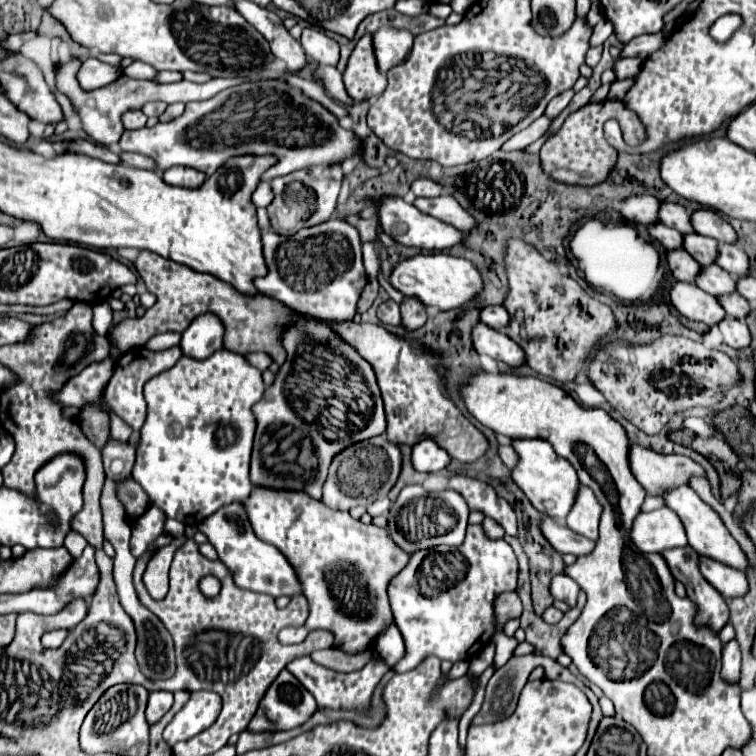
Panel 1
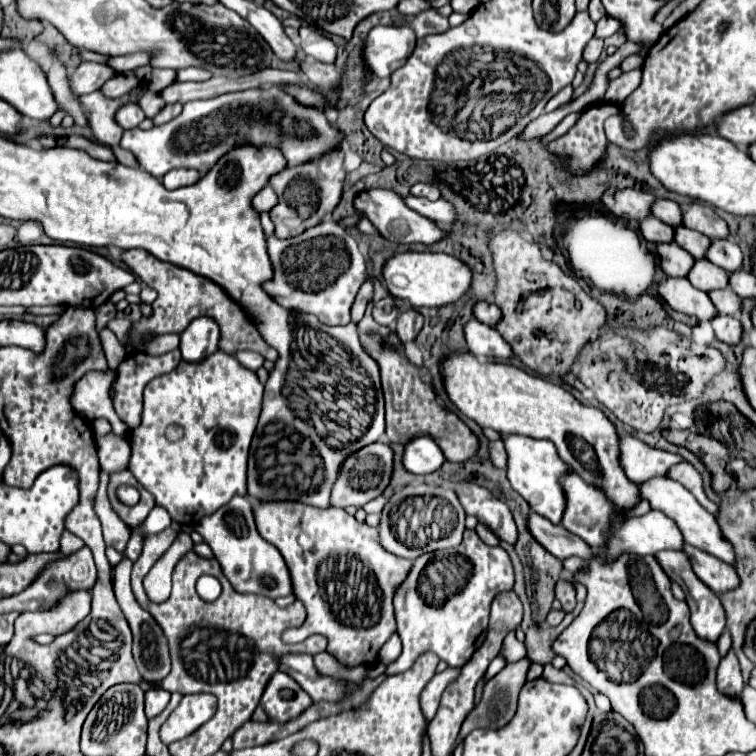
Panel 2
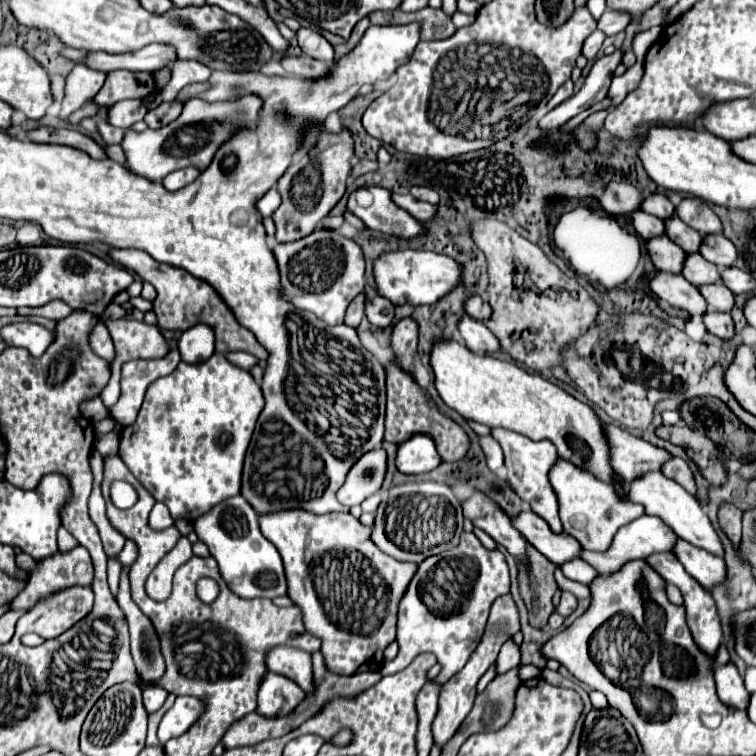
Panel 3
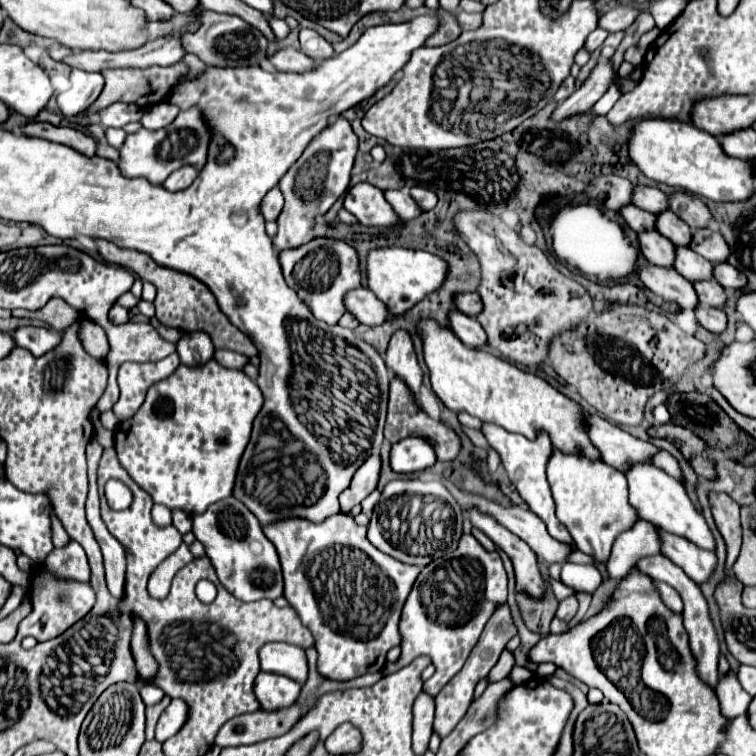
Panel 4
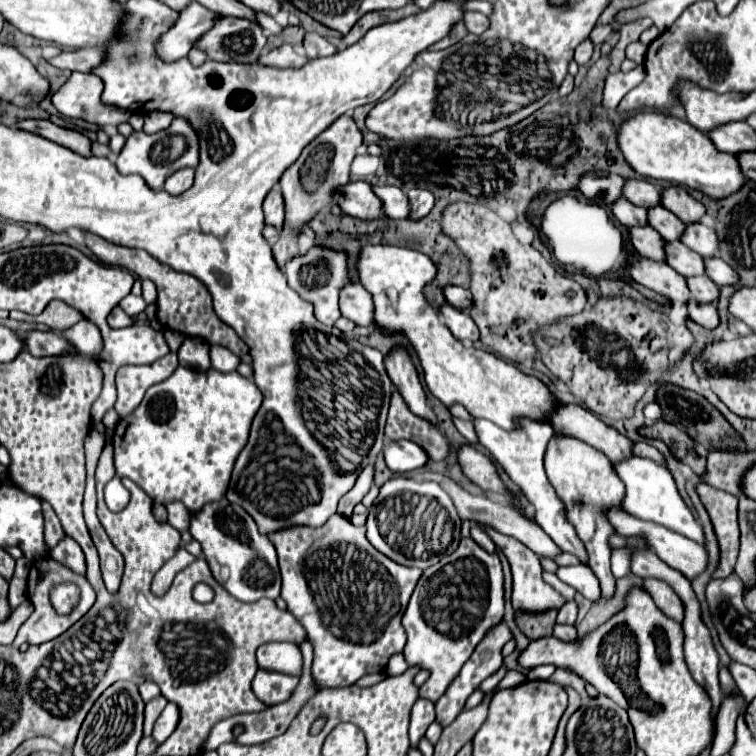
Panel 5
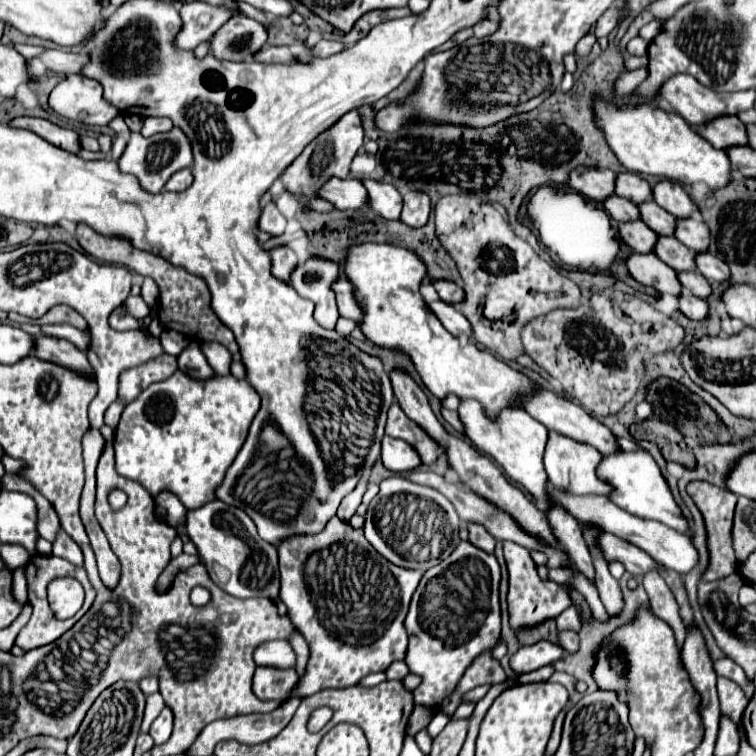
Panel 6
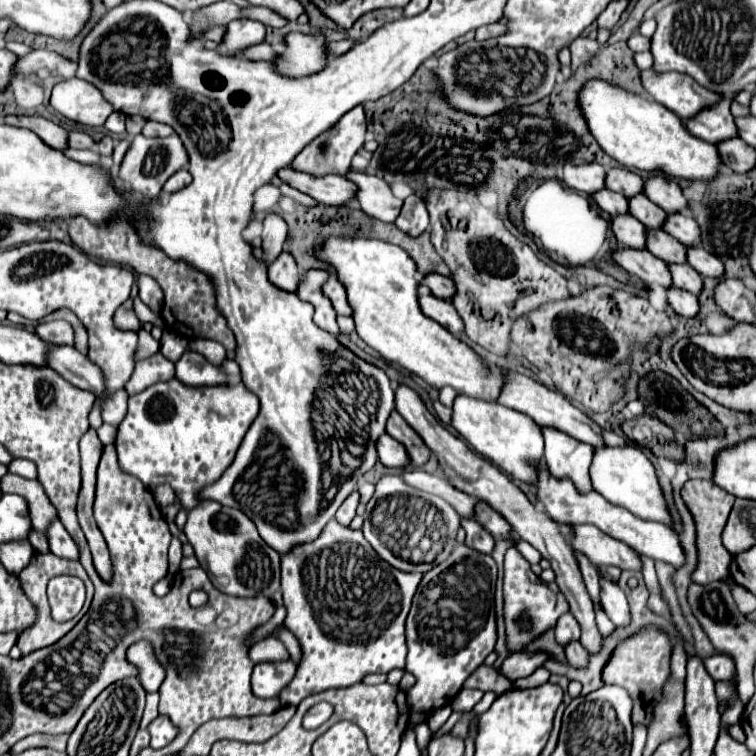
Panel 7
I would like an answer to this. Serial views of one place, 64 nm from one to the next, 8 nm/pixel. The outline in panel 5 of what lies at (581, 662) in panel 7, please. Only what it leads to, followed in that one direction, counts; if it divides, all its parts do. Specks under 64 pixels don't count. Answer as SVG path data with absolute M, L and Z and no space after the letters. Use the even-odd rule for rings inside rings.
M556 624L556 626L554 626L554 636L562 638L562 640L574 640L576 628L570 626L570 624Z

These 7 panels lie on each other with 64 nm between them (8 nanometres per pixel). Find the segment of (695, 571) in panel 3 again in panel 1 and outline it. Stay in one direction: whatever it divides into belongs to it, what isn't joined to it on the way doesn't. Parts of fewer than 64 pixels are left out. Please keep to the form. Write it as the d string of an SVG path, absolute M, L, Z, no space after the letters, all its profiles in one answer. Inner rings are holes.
M702 556L700 558L700 572L724 598L744 596L748 592L746 574L736 568L726 566L722 562L716 562L716 560Z

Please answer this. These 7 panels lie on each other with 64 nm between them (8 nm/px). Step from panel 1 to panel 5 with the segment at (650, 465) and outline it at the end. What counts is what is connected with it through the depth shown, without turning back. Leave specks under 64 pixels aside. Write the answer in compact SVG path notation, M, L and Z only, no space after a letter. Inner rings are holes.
M560 404L548 418L556 430L598 448L614 464L634 456L634 442L628 436L604 424L596 414L578 404Z

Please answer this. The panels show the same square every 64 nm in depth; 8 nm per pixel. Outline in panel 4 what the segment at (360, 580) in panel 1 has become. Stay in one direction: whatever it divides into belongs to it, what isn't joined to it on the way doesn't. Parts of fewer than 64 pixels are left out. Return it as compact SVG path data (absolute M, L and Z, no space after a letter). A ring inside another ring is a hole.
M344 512L328 516L322 524L310 524L310 520L294 518L278 520L278 524L266 524L262 530L278 550L284 572L284 596L316 640L318 672L332 680L350 680L368 672L382 672L386 652L400 644L400 610L420 566L402 564L384 552L378 552L378 548L366 540L366 526L358 526L354 516Z

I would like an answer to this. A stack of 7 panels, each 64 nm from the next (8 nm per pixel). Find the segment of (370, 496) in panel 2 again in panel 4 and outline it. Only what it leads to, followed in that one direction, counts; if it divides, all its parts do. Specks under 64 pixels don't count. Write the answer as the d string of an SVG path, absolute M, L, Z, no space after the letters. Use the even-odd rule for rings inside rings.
M372 454L364 460L364 464L354 472L350 486L342 492L340 496L340 506L342 512L350 512L352 506L360 504L370 492L376 490L378 486L378 478L380 478L380 470L382 470L382 460L380 454Z

